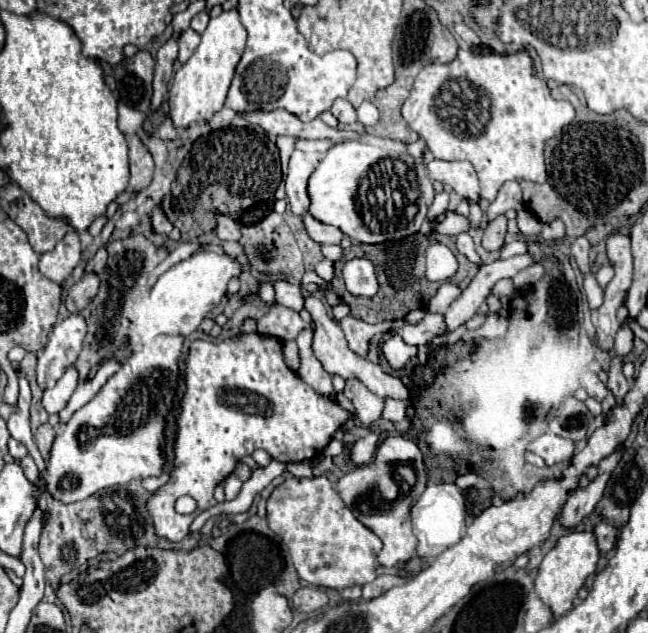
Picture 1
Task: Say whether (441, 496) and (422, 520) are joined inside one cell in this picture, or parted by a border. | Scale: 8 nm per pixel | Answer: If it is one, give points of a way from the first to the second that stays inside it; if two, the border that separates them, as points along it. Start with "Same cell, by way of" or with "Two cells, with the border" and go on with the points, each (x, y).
Same cell, by way of (426, 517)

